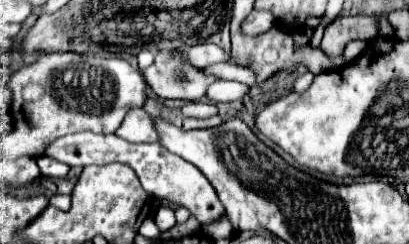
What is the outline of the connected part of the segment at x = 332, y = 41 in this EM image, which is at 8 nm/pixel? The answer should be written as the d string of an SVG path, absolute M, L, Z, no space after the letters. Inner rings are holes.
M342 16L336 22L328 24L320 42L320 50L330 56L338 58L344 52L344 46L350 40L374 40L378 30L376 16Z

